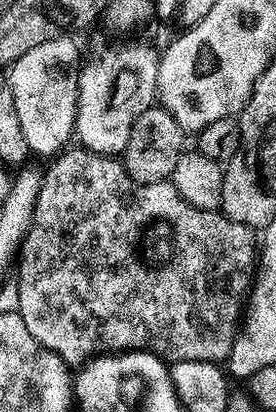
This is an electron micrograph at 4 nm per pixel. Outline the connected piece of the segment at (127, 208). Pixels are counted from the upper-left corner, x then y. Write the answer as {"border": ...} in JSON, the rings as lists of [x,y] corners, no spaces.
{"border":[[[74,145],[69,149],[63,150],[51,163],[54,164],[48,169],[45,168],[42,176],[40,193],[36,197],[36,207],[32,213],[30,228],[28,229],[26,236],[22,238],[20,254],[16,259],[16,269],[18,267],[18,279],[16,278],[18,306],[16,310],[24,321],[24,325],[28,325],[28,333],[32,333],[34,340],[44,349],[59,355],[67,365],[81,365],[93,359],[95,355],[121,353],[123,351],[150,352],[151,354],[158,356],[159,359],[169,361],[170,363],[179,363],[180,361],[208,361],[209,363],[221,364],[223,361],[229,360],[230,350],[234,344],[234,336],[237,335],[240,330],[240,316],[244,311],[244,300],[247,298],[248,292],[252,286],[252,280],[256,274],[255,232],[251,230],[251,228],[245,227],[243,223],[232,221],[227,215],[222,214],[221,210],[205,211],[204,209],[196,209],[196,205],[188,205],[188,201],[184,201],[184,197],[180,197],[180,193],[176,193],[173,183],[169,181],[165,183],[138,183],[130,174],[128,174],[126,168],[122,166],[117,158],[109,155],[97,155],[96,153],[86,150],[86,148],[81,145]]]}

